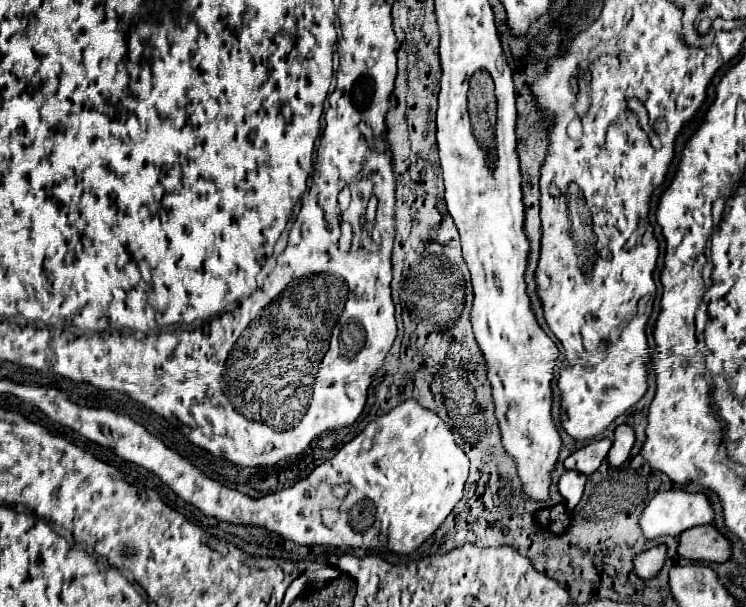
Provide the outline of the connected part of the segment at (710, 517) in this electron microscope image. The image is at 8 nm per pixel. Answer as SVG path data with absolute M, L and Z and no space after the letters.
M668 489L668 491L660 491L656 493L644 507L638 523L642 527L642 533L646 539L654 539L660 535L672 535L678 537L682 531L690 529L690 527L698 527L698 525L706 525L714 521L714 511L706 499L704 493L690 493L690 491L682 491L682 489Z

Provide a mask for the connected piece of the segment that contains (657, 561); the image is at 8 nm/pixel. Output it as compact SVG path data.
M666 545L650 547L642 553L634 555L634 573L642 579L652 579L664 565L666 559Z

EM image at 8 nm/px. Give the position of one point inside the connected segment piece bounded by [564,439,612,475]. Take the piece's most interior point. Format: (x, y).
(586, 460)

